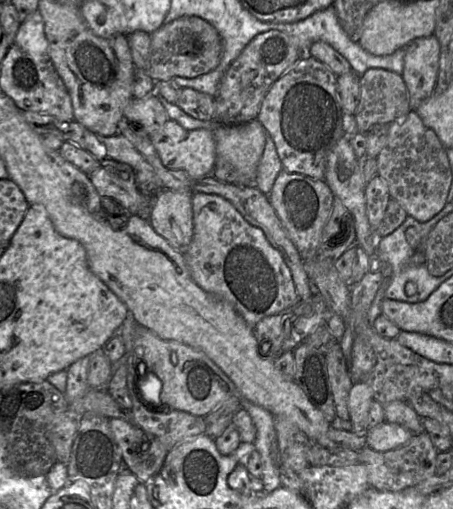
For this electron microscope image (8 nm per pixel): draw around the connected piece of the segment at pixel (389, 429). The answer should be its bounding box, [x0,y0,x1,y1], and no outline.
[366,421,413,452]

